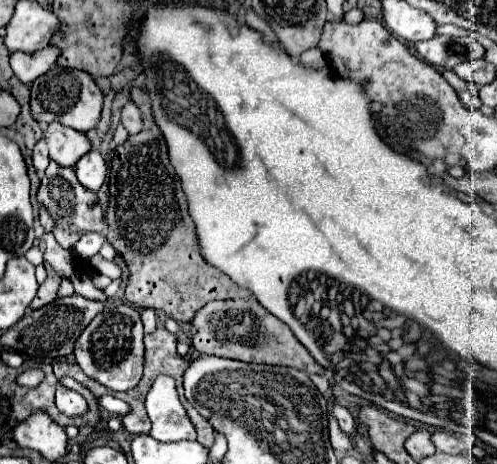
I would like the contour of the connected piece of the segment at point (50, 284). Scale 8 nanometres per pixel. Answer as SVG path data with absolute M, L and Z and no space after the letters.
M45 264L45 268L47 268L47 280L39 286L39 292L33 298L33 302L29 304L29 308L41 308L57 298L57 288L59 288L63 278L49 264Z

